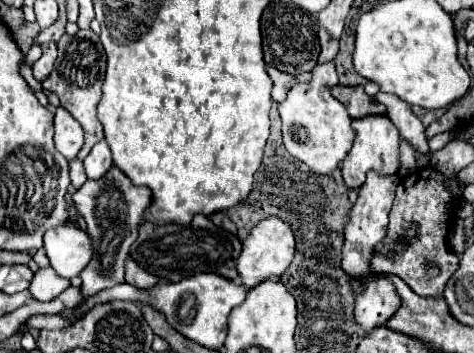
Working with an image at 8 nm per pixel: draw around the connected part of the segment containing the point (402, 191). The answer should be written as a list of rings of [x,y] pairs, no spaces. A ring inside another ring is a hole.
[[[424,167],[414,171],[412,175],[404,177],[396,189],[394,205],[390,211],[390,225],[388,235],[382,243],[376,245],[372,267],[378,273],[396,275],[400,277],[414,293],[422,297],[442,297],[446,281],[458,269],[458,255],[448,253],[446,241],[450,227],[454,223],[454,199],[442,187],[442,173],[434,167]],[[428,267],[438,267],[440,273],[436,277],[428,277]]]

